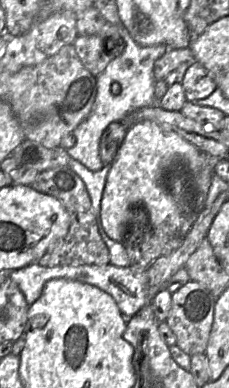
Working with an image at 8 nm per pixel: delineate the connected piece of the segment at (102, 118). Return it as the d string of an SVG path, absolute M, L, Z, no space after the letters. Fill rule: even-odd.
M121 22L118 25L120 35L124 41L124 49L96 77L97 94L92 111L73 130L72 133L76 142L73 147L66 149L71 158L79 161L91 171L99 171L105 166L100 158L99 143L108 125L113 122L126 124L126 121L137 109L156 103L154 96L156 82L165 80L168 74L181 63L187 62L192 65L196 62L189 48L170 49L163 44L148 47L140 46L132 39ZM114 82L120 84L121 91L119 94L113 94L111 91L111 85Z

